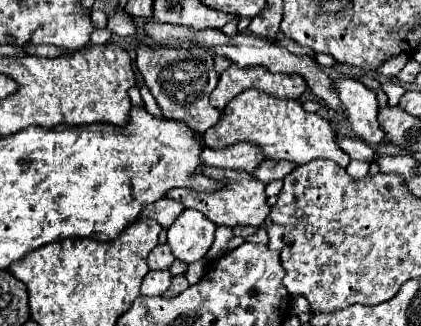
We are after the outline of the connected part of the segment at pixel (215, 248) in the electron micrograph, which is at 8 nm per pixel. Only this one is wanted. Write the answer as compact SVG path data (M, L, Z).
M218 227L216 229L216 239L214 239L214 245L210 247L210 253L206 255L206 259L218 259L220 255L224 255L226 251L232 251L236 247L240 247L244 243L242 237L236 237L232 227Z

